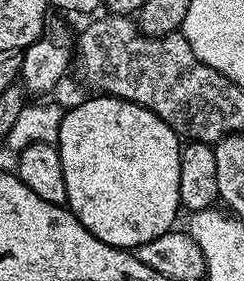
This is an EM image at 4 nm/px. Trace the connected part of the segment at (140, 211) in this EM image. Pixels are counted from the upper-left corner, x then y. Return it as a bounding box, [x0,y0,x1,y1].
[55,94,183,250]

